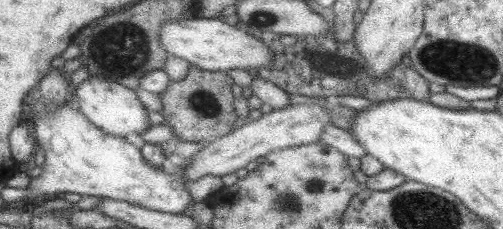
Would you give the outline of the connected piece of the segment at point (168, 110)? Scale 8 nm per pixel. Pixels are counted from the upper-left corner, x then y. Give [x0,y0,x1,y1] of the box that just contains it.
[158,65,240,142]

